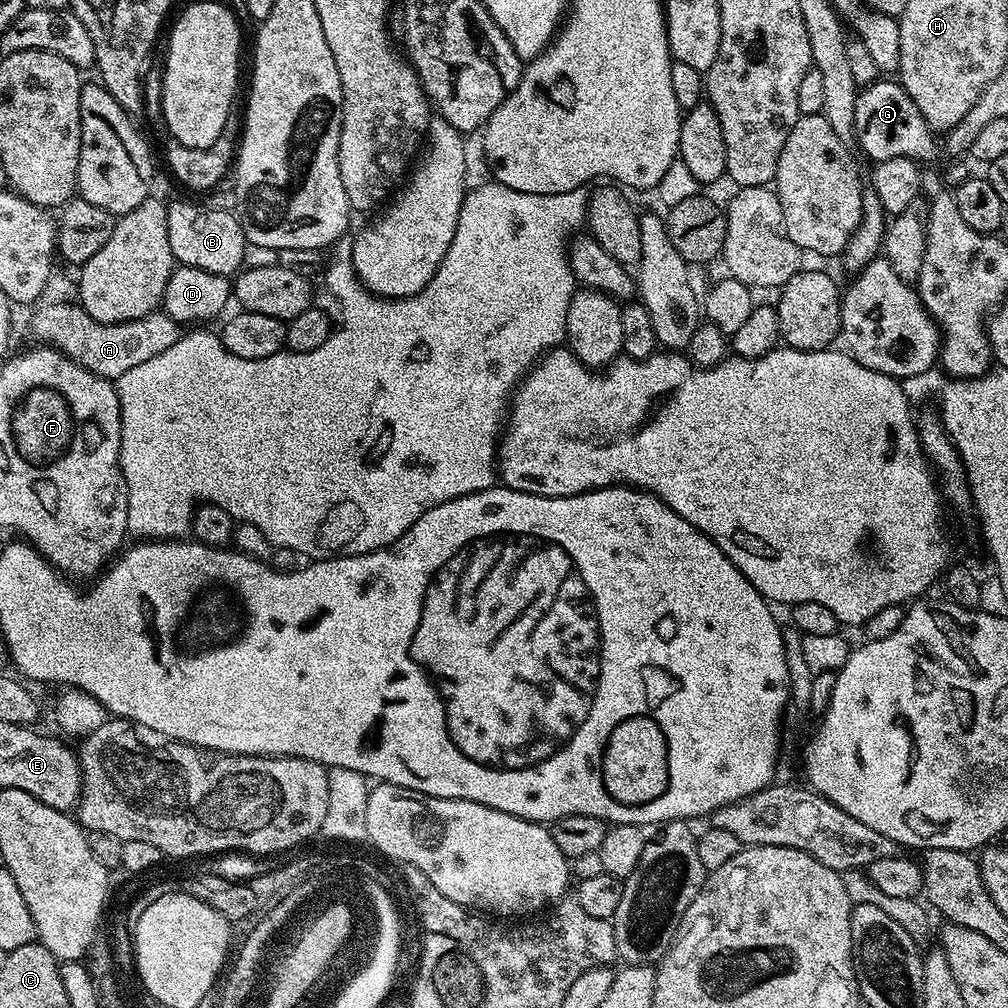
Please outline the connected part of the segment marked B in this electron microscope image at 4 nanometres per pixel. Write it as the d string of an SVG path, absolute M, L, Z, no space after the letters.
M176 200L168 204L170 250L177 265L206 270L210 274L231 277L241 271L246 241L237 213L223 212L220 208L207 208L192 200Z

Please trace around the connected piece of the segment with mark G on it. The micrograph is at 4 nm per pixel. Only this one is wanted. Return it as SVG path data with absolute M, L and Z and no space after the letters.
M880 78L868 87L859 89L854 106L854 126L856 127L855 143L860 143L861 150L869 156L869 161L872 162L886 158L910 158L917 162L925 162L924 160L935 158L936 148L938 152L937 133L933 132L931 126L926 122L926 118L922 118L918 106L914 106L914 102L910 98L910 94L906 94L903 86L892 78Z

